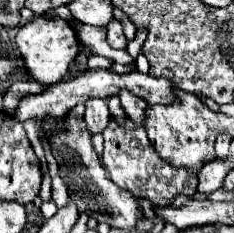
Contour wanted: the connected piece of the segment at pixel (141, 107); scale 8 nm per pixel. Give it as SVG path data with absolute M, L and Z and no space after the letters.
M122 97L122 109L128 117L132 117L134 121L138 121L138 125L144 125L144 113L148 109L148 103L138 99L138 97Z

